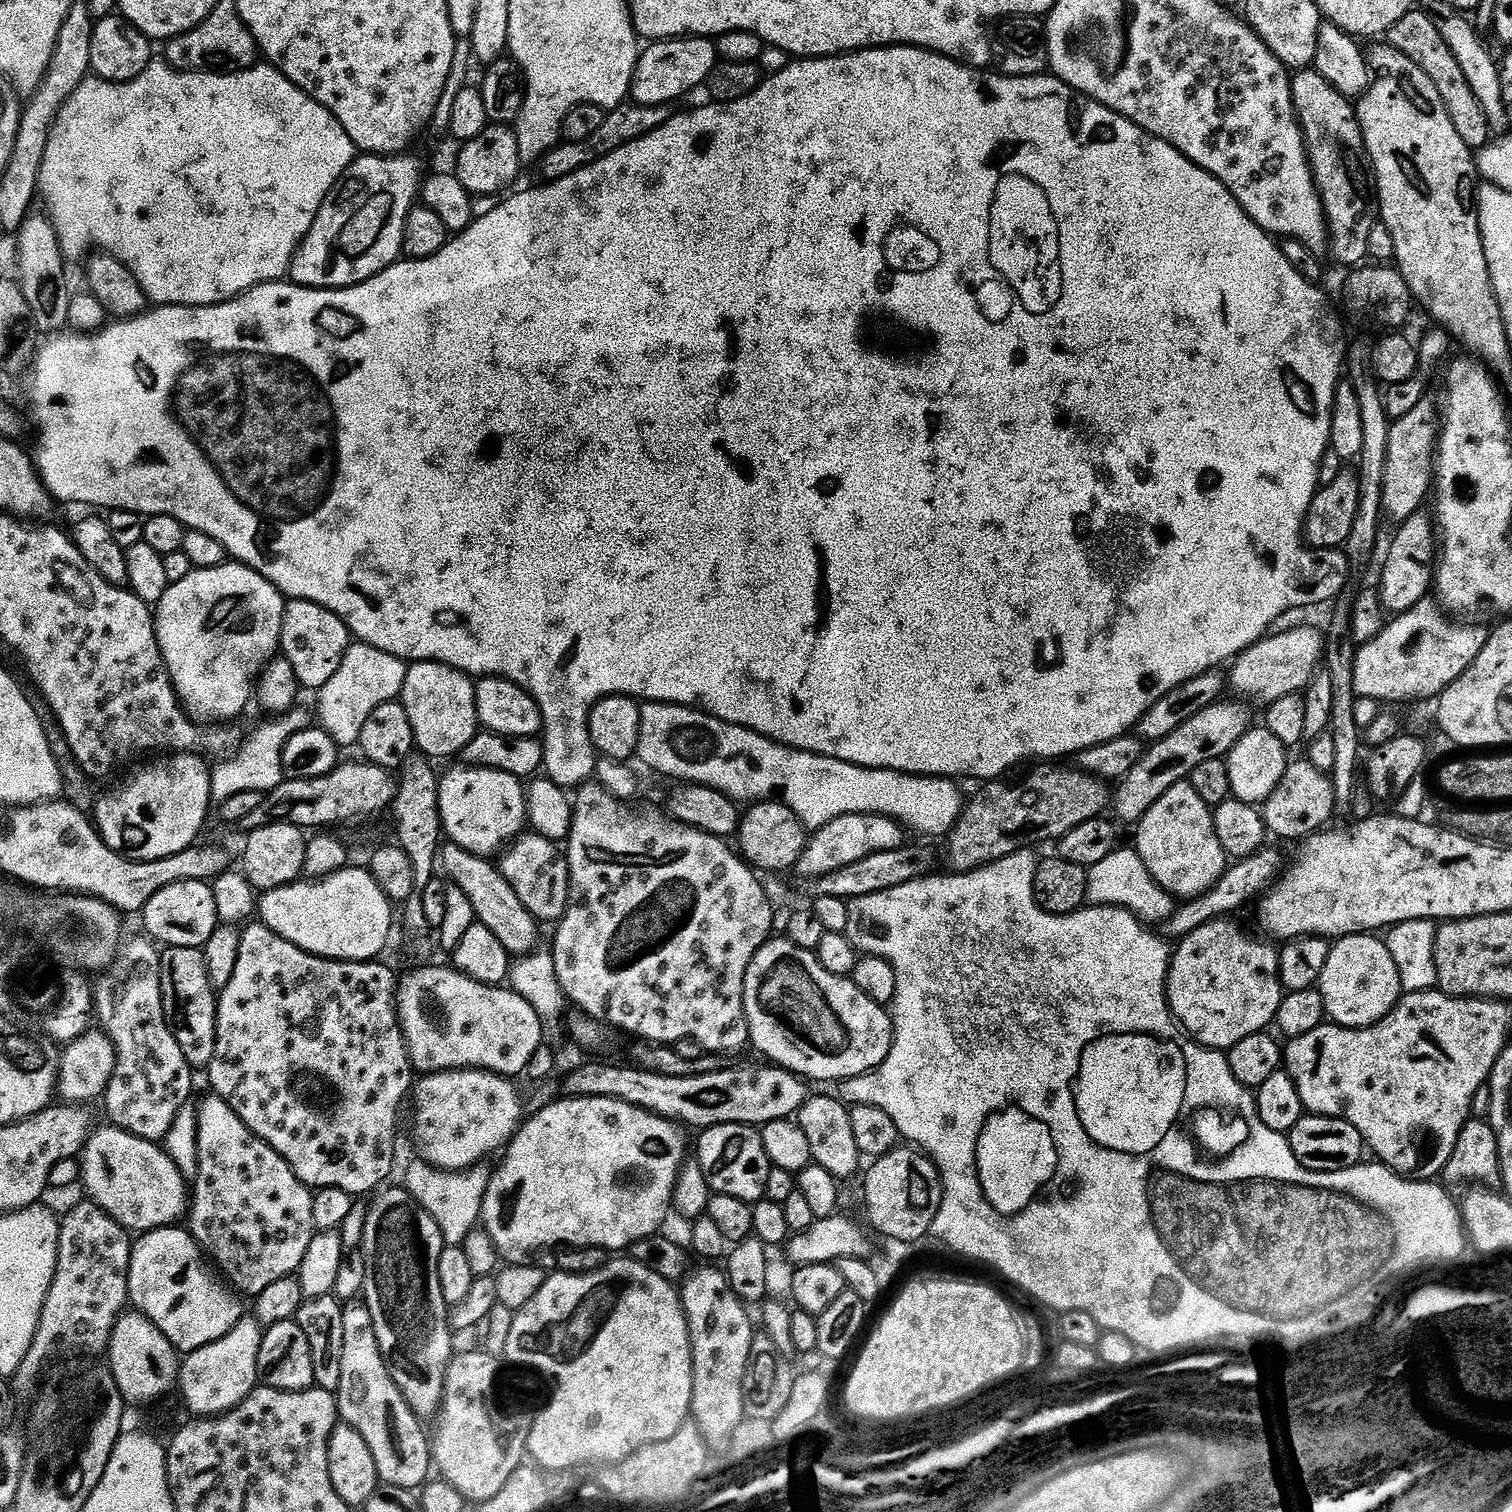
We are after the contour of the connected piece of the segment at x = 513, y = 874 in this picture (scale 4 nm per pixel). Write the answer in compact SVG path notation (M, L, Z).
M524 834L503 853L504 861L499 861L498 864L500 873L506 882L510 882L522 906L526 906L526 910L540 922L559 922L568 909L568 891L572 881L568 877L568 858L561 849L559 852L556 848L559 848L557 841L535 834Z

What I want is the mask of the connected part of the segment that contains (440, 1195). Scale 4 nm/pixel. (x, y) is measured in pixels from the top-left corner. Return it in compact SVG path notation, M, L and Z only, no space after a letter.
M414 1160L407 1172L405 1191L438 1222L445 1245L459 1247L479 1223L483 1213L485 1192L491 1180L491 1167L479 1164L468 1171L443 1171L421 1160Z

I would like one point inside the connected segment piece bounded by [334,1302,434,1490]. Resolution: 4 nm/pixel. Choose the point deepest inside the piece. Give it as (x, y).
(367, 1399)

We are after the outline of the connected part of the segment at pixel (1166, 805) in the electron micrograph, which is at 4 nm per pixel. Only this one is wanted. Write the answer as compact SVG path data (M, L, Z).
M1190 782L1175 784L1146 810L1144 817L1135 825L1136 844L1134 851L1142 858L1142 862L1150 870L1150 874L1164 887L1167 892L1176 898L1195 898L1203 896L1212 888L1226 871L1226 853L1224 847L1218 842L1218 834L1214 830L1212 821L1213 809L1209 808L1194 790Z

